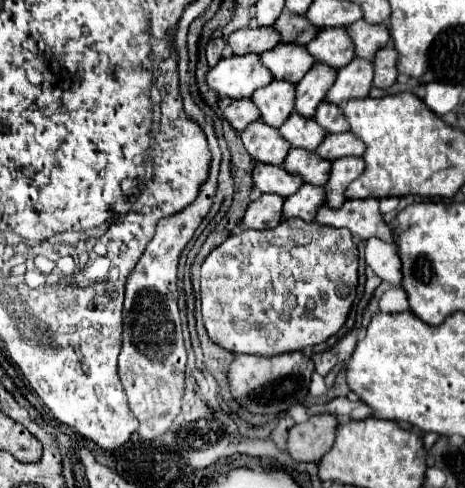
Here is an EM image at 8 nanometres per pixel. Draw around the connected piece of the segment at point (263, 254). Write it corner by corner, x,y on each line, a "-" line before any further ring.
282,221
274,229
238,231
202,263
202,319
208,337
230,353
274,357
318,345
344,325
358,285
358,249
348,229
306,221

